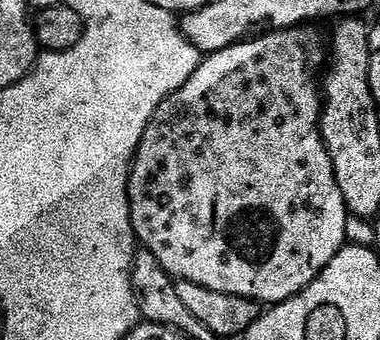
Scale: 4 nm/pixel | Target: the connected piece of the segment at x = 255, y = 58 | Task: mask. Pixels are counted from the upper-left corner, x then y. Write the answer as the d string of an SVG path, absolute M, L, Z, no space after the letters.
M272 29L261 39L249 38L227 47L213 51L201 58L198 69L173 95L167 95L158 105L154 117L148 122L146 133L132 160L132 175L128 178L128 200L132 206L132 228L139 246L154 253L162 264L162 269L179 281L185 279L194 285L214 289L218 293L237 295L255 299L261 305L285 303L316 280L321 271L345 246L346 225L350 221L348 206L342 197L342 189L336 180L336 170L332 158L320 135L320 113L322 110L322 91L318 79L312 76L312 55L308 52L308 35L304 29Z

